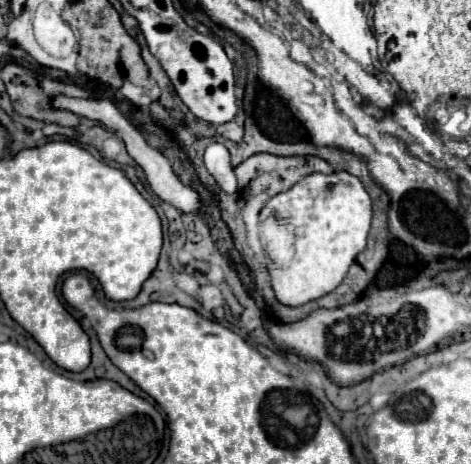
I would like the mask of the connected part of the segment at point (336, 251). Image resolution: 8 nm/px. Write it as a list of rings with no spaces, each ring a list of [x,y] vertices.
[[[345,171],[323,175],[313,173],[309,177],[303,177],[299,183],[295,183],[289,191],[279,193],[275,199],[277,207],[281,207],[285,213],[289,213],[297,225],[297,243],[295,243],[295,259],[289,269],[279,271],[273,269],[273,291],[279,303],[287,307],[299,307],[309,301],[315,301],[327,293],[331,293],[345,277],[347,269],[355,261],[355,257],[365,249],[367,235],[371,229],[371,197],[361,185],[361,181]]]

